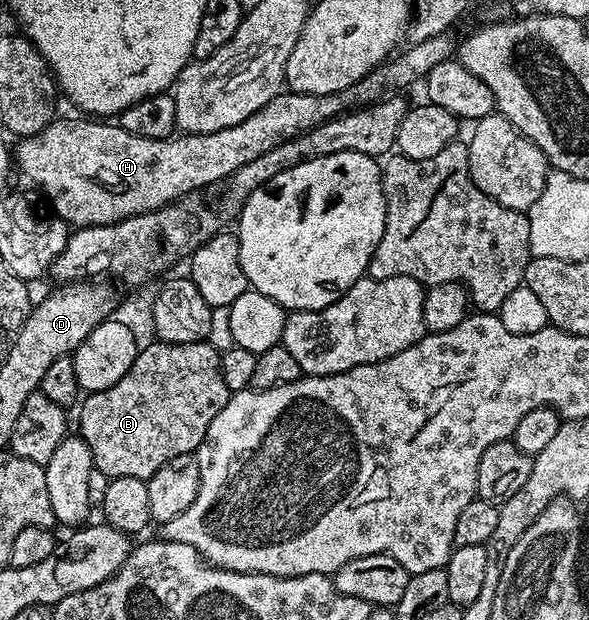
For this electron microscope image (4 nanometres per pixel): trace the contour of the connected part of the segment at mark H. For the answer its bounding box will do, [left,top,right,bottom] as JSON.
[16,33,455,228]

